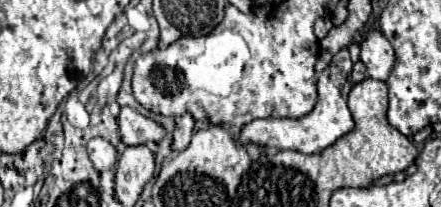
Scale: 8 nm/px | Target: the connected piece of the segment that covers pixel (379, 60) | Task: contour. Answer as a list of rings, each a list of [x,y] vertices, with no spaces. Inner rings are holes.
[[[373,30],[373,32],[367,32],[365,40],[361,42],[361,60],[367,66],[369,78],[383,82],[389,78],[389,74],[393,70],[395,52],[383,34]]]

